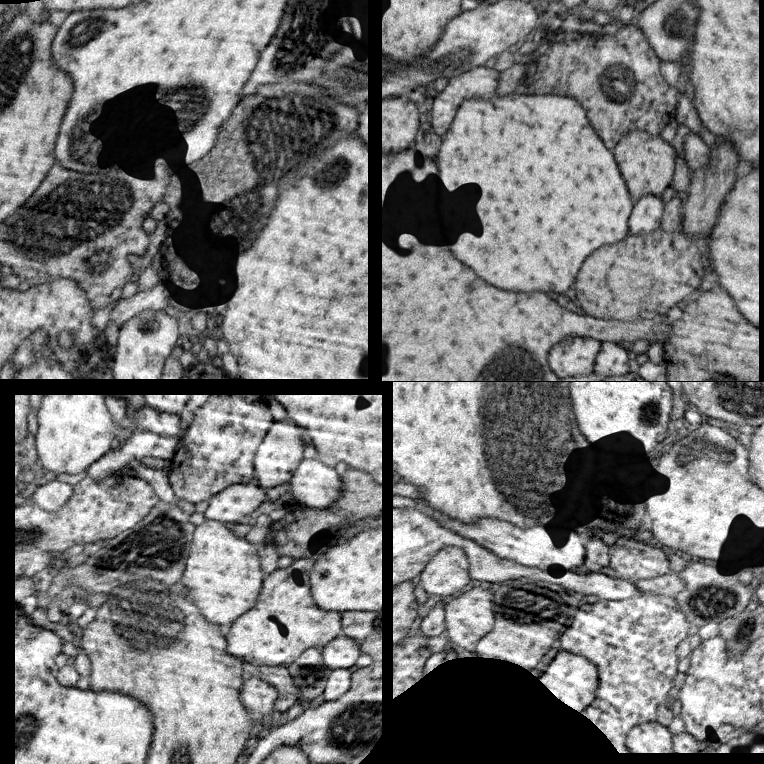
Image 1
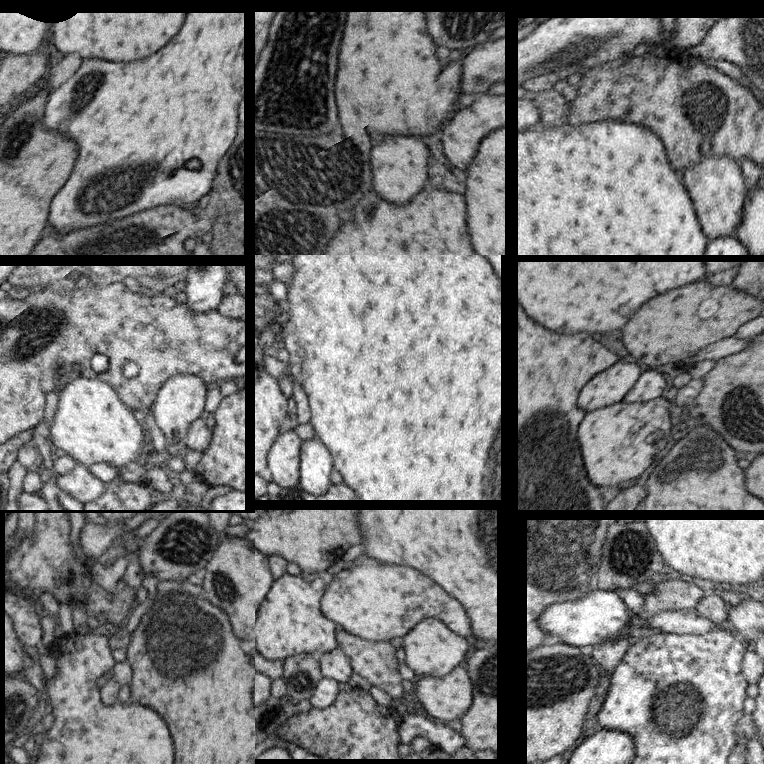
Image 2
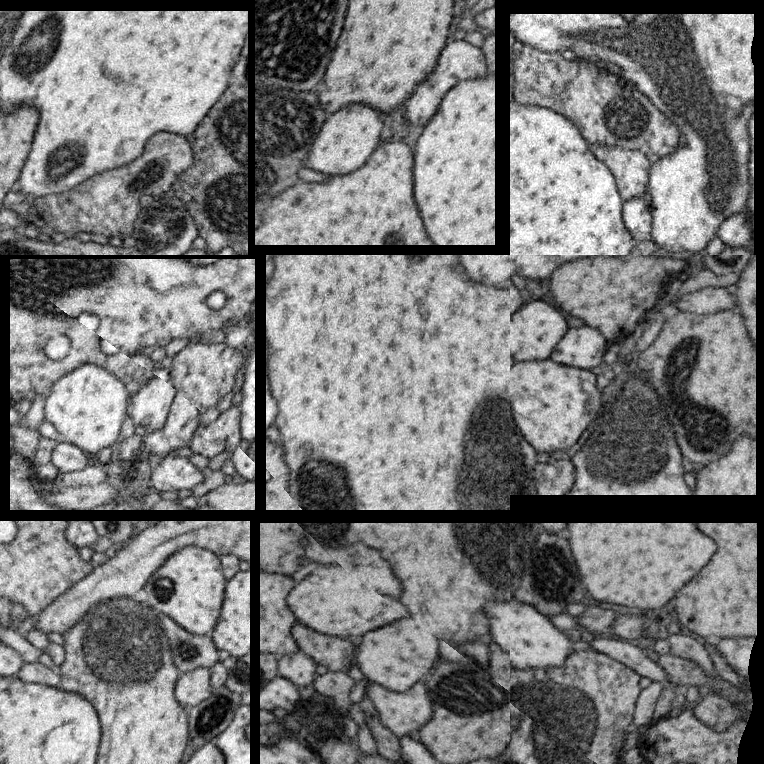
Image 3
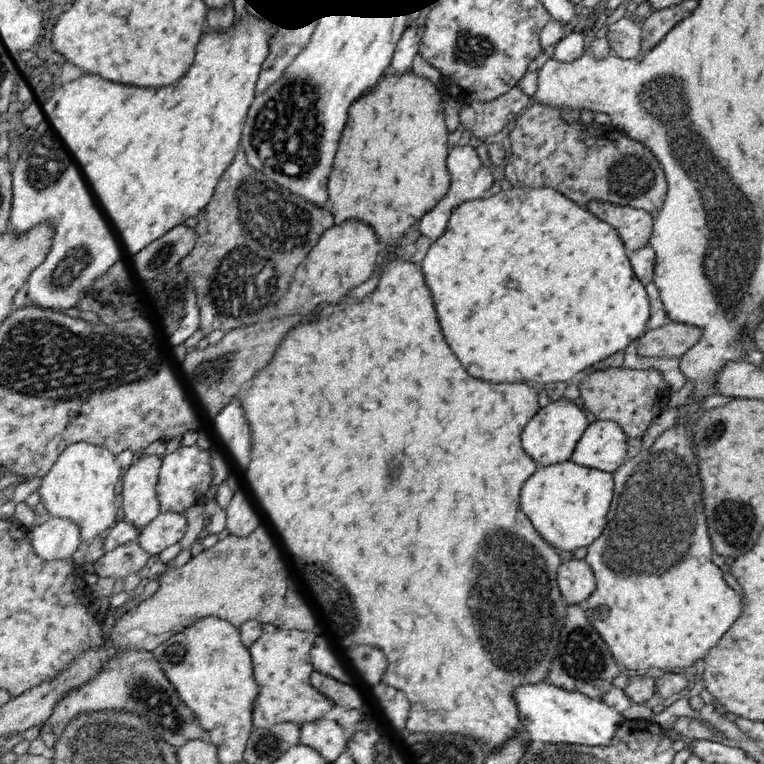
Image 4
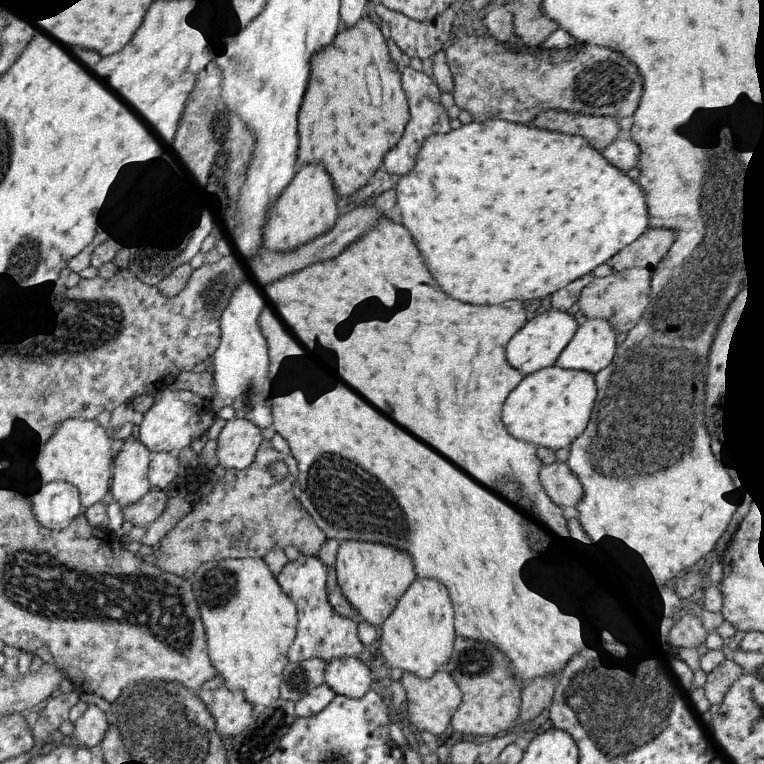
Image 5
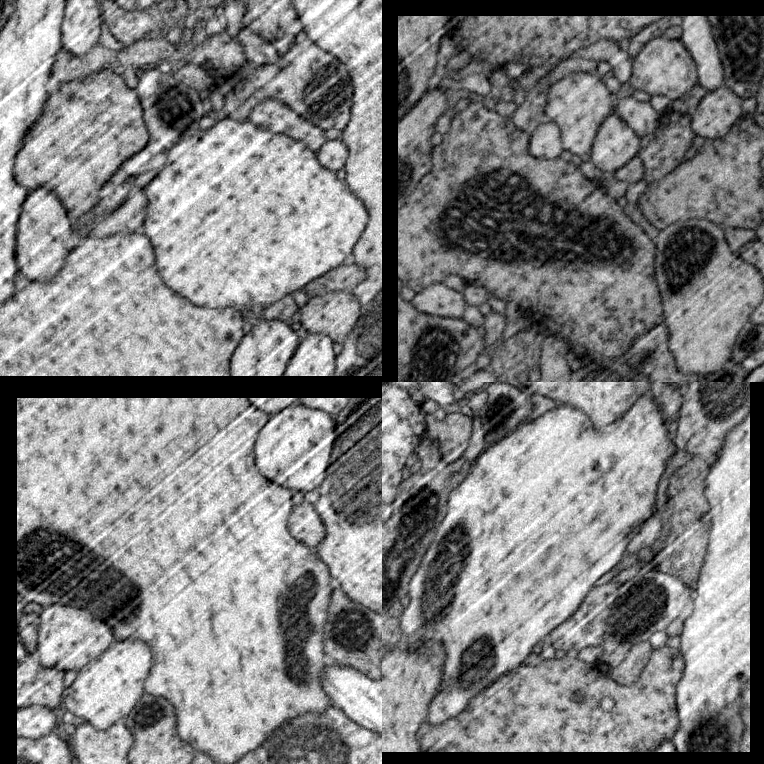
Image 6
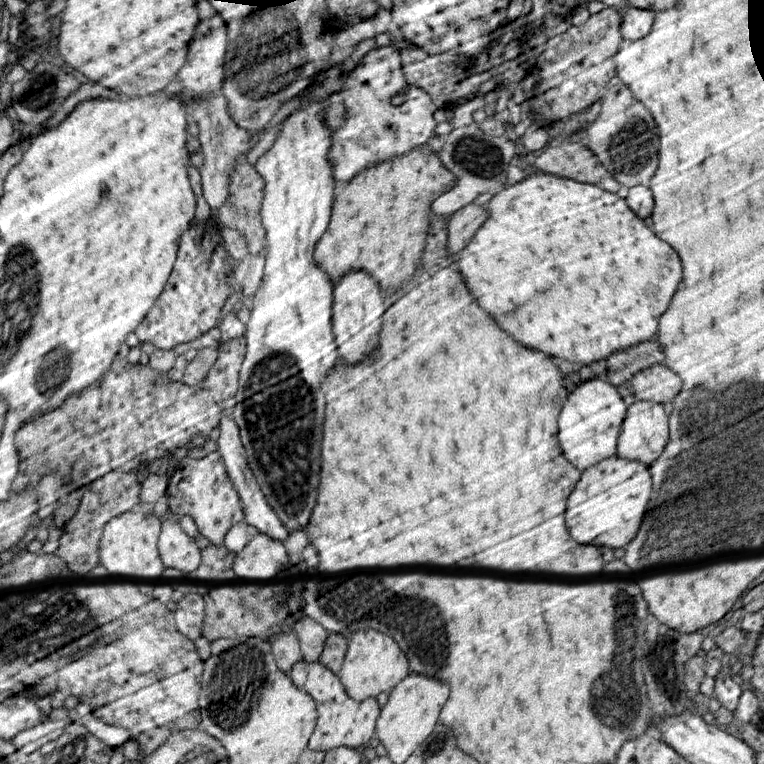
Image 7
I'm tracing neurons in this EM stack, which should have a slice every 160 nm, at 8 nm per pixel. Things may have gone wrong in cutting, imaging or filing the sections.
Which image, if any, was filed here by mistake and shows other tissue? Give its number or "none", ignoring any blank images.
none

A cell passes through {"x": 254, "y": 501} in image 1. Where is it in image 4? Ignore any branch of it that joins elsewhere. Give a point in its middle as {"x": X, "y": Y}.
{"x": 167, "y": 529}

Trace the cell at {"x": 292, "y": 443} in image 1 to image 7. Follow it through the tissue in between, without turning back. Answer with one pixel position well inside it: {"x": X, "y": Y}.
{"x": 263, "y": 557}

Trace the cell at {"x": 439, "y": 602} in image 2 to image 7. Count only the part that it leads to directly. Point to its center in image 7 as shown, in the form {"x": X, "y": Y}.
{"x": 371, "y": 664}

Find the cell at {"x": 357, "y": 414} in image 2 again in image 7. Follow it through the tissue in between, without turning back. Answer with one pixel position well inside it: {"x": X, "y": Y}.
{"x": 440, "y": 550}

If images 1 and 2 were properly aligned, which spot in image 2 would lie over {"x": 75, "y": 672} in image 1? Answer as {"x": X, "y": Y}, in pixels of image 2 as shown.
{"x": 114, "y": 679}

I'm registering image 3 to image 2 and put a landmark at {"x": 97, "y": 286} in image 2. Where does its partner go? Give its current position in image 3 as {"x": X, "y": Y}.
{"x": 59, "y": 245}

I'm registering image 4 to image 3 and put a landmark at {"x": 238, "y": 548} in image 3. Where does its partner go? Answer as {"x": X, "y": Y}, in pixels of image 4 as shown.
{"x": 253, "y": 605}

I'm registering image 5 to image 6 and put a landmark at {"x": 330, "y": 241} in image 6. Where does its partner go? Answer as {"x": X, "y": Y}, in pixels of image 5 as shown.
{"x": 621, "y": 226}

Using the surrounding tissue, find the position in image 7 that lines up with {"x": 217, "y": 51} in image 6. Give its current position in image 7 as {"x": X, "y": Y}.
{"x": 522, "y": 104}

